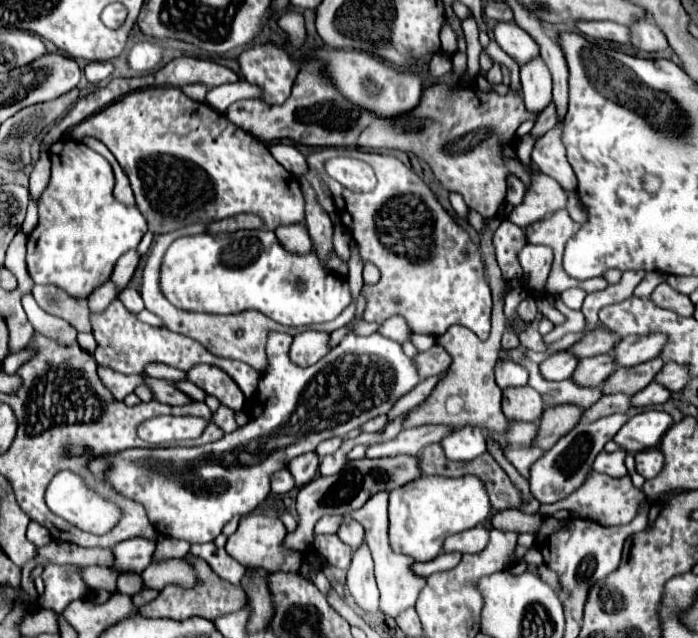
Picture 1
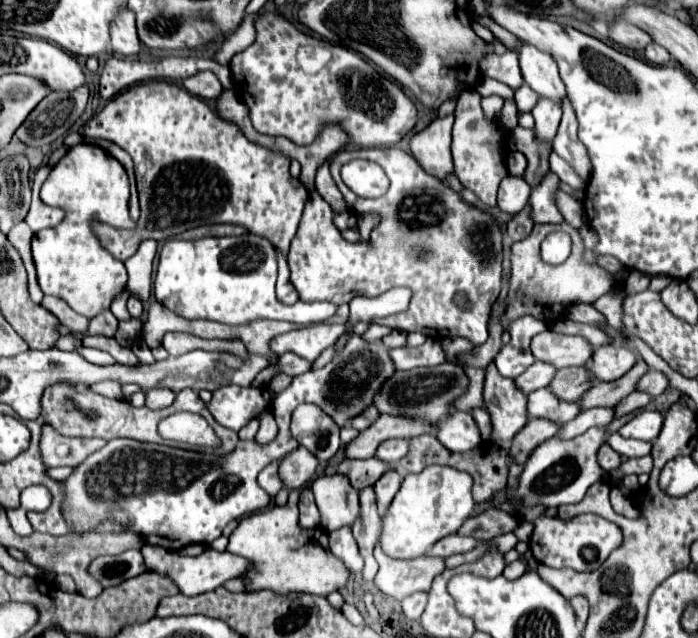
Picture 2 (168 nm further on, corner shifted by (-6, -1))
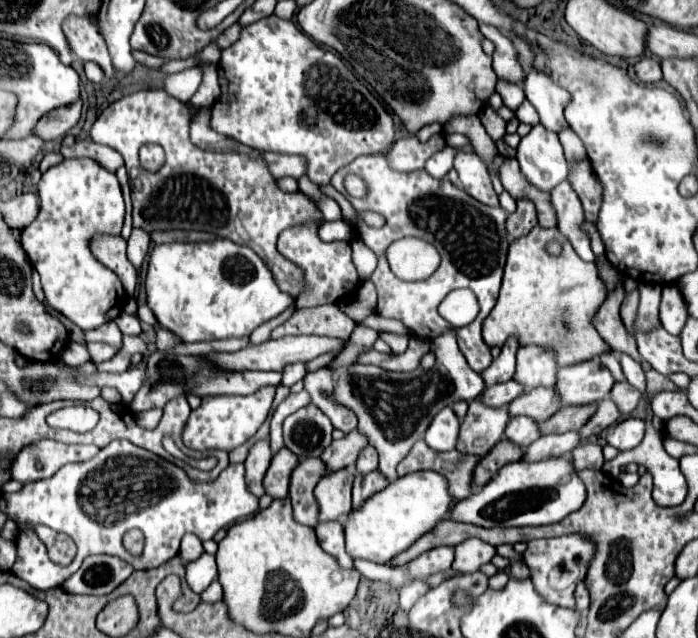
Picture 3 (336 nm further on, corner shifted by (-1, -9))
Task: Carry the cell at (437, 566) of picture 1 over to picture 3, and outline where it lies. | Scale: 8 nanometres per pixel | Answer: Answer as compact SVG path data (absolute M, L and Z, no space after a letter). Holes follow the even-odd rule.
M469 538L467 542L455 546L455 560L453 560L453 570L471 574L477 572L479 566L491 562L495 556L495 548L487 546L487 542L479 538Z

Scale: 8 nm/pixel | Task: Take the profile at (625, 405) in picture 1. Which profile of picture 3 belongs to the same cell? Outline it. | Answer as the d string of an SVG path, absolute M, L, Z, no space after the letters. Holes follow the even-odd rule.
M565 432L565 434L547 434L537 438L533 444L529 444L523 452L525 462L539 462L543 458L553 456L569 456L571 450L579 444L577 432Z

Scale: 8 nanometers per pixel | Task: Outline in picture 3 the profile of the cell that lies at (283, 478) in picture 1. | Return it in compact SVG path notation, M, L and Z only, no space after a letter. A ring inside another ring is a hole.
M261 440L261 442L255 442L255 446L249 450L249 456L245 460L245 482L247 482L247 488L259 498L265 494L263 490L263 476L269 468L269 462L271 462L271 450L269 450L269 442L267 440Z

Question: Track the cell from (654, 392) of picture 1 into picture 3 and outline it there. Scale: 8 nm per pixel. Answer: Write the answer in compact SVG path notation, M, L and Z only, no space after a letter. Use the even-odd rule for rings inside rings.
M605 398L603 402L597 404L597 412L581 426L581 430L579 430L581 440L585 440L585 438L589 438L589 436L593 436L593 434L599 434L601 430L609 428L613 422L619 420L619 416L621 416L621 414L619 414L617 406L615 406L609 398Z

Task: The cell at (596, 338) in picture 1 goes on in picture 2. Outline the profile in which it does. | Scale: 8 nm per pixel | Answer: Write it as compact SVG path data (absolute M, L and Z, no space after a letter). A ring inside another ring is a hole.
M544 330L532 338L532 354L536 360L550 362L556 368L584 366L592 358L592 344L582 336L564 336Z

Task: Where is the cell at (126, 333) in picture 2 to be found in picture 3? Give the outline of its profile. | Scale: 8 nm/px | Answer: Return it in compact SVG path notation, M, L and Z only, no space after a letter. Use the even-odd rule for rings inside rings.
M89 342L87 350L89 350L89 356L91 356L93 364L101 364L105 360L111 360L117 354L117 350L113 346L101 344L101 342Z

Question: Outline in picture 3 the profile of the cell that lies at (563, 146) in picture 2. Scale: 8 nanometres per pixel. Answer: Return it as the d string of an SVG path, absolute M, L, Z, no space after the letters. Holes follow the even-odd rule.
M583 160L583 162L575 164L569 170L567 180L571 182L571 186L575 188L575 192L579 194L579 198L583 202L587 222L597 224L597 214L599 214L599 208L601 208L603 188L601 188L601 182L595 178L595 172L591 170L589 160Z

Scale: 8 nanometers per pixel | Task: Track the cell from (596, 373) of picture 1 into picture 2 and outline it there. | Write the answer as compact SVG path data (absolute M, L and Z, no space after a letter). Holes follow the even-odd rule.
M572 366L572 368L562 368L556 372L556 378L550 382L550 390L568 402L578 402L588 388L594 384L594 376L586 366Z

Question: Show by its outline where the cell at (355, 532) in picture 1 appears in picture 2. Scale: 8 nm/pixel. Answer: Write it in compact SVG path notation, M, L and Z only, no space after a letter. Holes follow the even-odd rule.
M342 474L322 476L312 482L312 492L316 496L316 506L322 514L324 530L338 530L352 526L360 516L360 502L356 490L348 486L348 478Z

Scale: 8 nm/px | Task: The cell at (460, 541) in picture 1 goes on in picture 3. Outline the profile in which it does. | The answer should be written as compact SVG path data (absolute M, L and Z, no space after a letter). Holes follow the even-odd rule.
M439 546L435 550L423 552L415 560L411 560L405 568L413 578L427 578L435 572L445 572L451 568L453 562L453 548L449 546Z

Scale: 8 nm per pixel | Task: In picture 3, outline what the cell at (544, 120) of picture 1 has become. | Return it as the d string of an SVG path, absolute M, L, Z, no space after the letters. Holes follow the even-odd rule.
M517 200L515 214L507 216L507 230L513 238L527 236L529 230L537 224L537 212L535 206L529 200Z

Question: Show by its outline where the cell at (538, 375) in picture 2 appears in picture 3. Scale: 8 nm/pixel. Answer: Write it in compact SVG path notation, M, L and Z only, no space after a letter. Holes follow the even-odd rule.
M503 382L503 384L495 384L495 386L487 386L481 394L481 402L485 406L493 406L493 408L501 408L507 406L511 400L515 400L519 394L523 394L523 386L519 386L517 382Z

